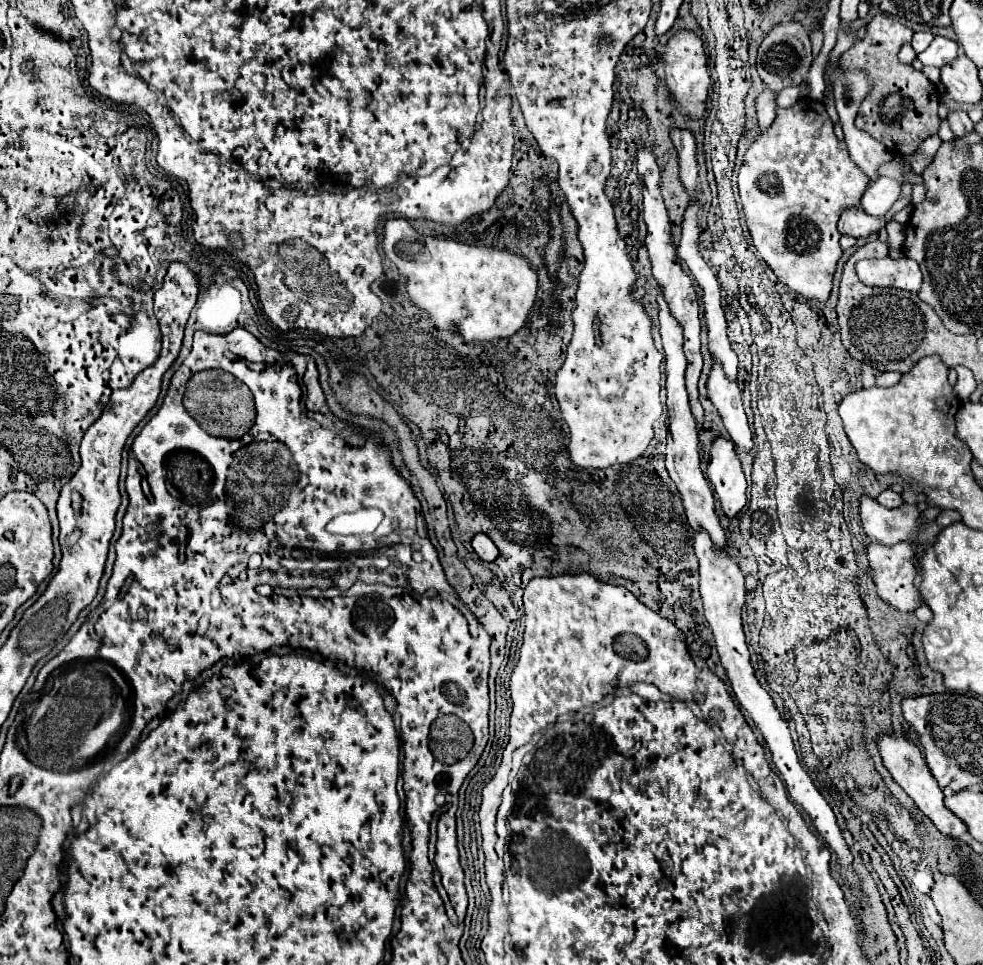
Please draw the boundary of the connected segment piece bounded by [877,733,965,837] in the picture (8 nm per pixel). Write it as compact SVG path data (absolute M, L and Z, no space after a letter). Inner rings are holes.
M883 733L883 735L879 735L877 743L879 743L877 747L879 747L879 753L883 757L885 767L889 769L893 779L903 787L903 791L915 801L915 805L933 821L933 825L943 835L961 837L965 833L965 825L963 825L963 821L959 817L955 817L951 811L947 811L947 807L943 803L943 791L939 789L935 777L931 775L921 749L905 733Z

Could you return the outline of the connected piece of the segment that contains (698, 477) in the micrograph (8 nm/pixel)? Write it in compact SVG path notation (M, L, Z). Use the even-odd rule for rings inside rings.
M659 293L657 297L659 301L659 321L661 321L661 337L663 337L663 351L665 351L665 369L667 369L667 447L665 447L665 459L667 459L667 471L671 475L671 479L675 481L681 497L683 497L683 507L689 519L689 525L699 531L705 529L711 537L711 541L715 543L715 551L723 553L727 547L727 537L725 531L721 527L719 515L715 513L715 501L713 501L713 491L707 483L707 479L703 477L701 469L699 469L699 453L697 453L697 429L695 429L695 421L689 409L689 397L685 391L685 355L683 355L683 333L681 327L675 323L675 319L671 317L671 313L667 311L667 305Z

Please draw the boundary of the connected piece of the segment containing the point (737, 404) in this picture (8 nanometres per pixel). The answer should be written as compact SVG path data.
M713 361L713 369L709 375L709 383L707 383L707 393L709 393L711 403L719 411L723 425L725 425L733 445L737 447L737 451L753 453L755 445L753 445L751 429L747 425L747 417L745 417L745 411L741 405L741 391L737 387L737 383L731 383L723 375L723 369L715 361Z

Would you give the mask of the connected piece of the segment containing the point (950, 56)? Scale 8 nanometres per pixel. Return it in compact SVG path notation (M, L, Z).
M935 37L933 43L917 55L917 59L923 65L933 65L933 67L943 67L955 59L957 53L957 41L951 41L947 37Z

